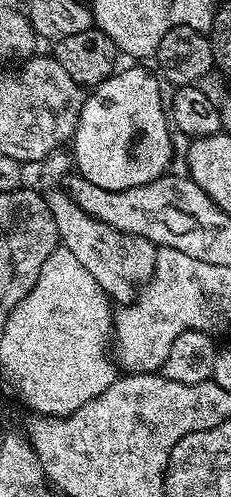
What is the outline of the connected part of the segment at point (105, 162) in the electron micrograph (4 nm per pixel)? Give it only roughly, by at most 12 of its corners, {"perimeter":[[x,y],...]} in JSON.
{"perimeter":[[124,68],[86,95],[71,160],[116,192],[166,175],[162,81]]}

